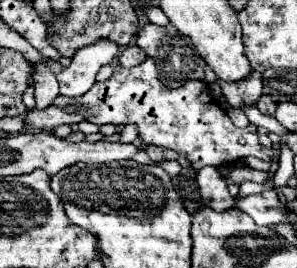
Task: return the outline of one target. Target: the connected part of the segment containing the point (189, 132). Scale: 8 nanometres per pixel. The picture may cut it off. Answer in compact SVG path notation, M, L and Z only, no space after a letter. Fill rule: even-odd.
M145 59L141 65L131 69L117 65L111 79L105 83L95 83L89 93L81 97L59 95L45 111L33 109L27 113L27 125L37 129L55 129L63 123L71 125L81 121L89 121L95 125L133 123L143 145L173 149L179 155L185 155L195 171L205 165L233 165L235 161L241 161L249 155L271 161L259 149L259 133L255 125L249 125L245 129L235 127L229 115L215 103L209 87L203 81L187 81L179 89L165 89L163 83L157 79L157 67L153 65L153 59Z

